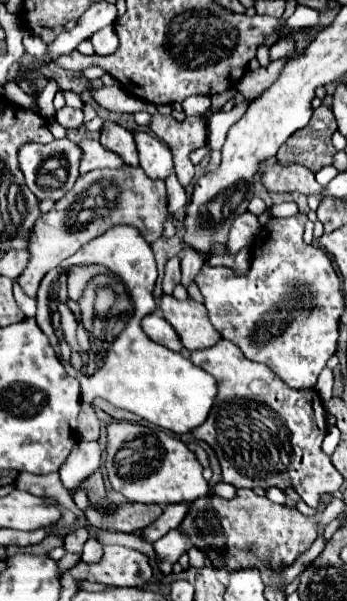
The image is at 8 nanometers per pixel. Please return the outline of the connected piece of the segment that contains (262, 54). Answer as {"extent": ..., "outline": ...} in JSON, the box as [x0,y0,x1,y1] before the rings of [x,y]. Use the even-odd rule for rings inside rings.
{"extent":[256,36,276,66],"outline":[[[270,36],[265,43],[258,49],[256,58],[261,66],[267,66],[271,62],[269,56],[270,47],[276,42],[274,36]]]}

